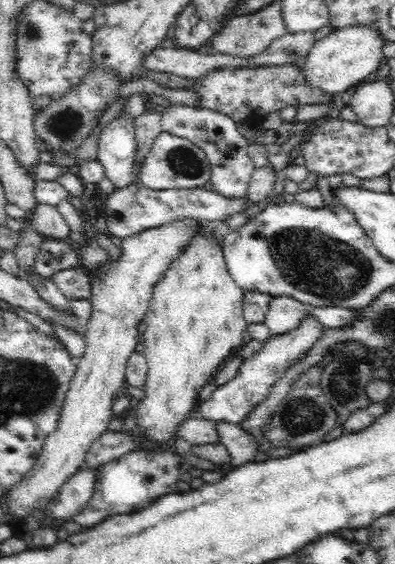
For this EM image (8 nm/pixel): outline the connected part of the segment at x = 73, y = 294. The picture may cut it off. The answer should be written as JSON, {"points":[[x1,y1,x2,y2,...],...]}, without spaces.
{"points":[[79,265,59,270,50,278,69,301,90,298,90,274]]}

